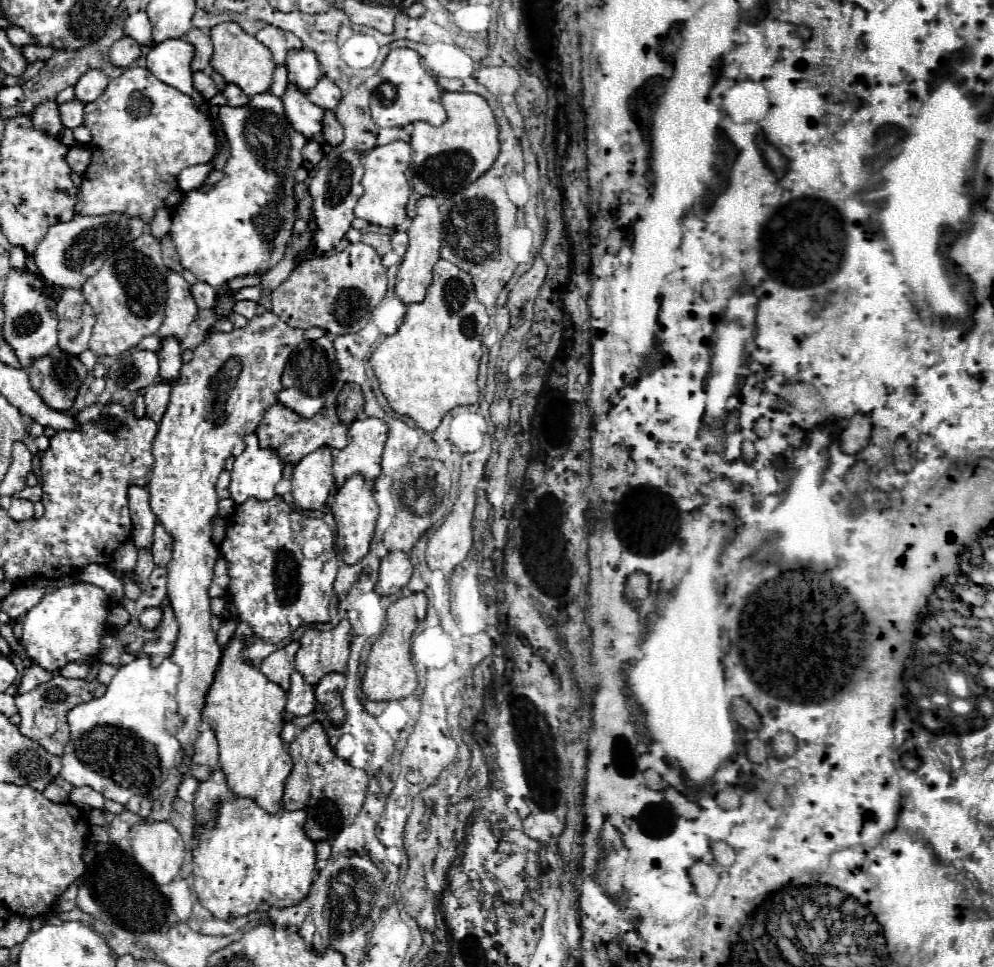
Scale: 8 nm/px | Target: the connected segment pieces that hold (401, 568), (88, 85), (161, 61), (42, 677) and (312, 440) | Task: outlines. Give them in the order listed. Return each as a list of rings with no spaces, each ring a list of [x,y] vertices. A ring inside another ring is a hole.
[[[389,552],[381,560],[379,580],[375,584],[375,592],[381,596],[397,594],[401,588],[407,586],[413,574],[413,564],[405,552]]]
[[[89,70],[77,84],[75,84],[75,98],[81,104],[91,104],[101,96],[105,86],[109,84],[109,78],[101,70]]]
[[[171,38],[151,48],[147,54],[147,68],[165,84],[189,94],[195,104],[207,112],[207,102],[199,96],[197,90],[193,90],[191,82],[191,60],[193,60],[195,48],[183,40],[183,38]]]
[[[33,664],[31,668],[25,668],[25,672],[23,672],[23,678],[21,678],[21,684],[19,684],[19,694],[25,694],[25,692],[33,690],[35,686],[39,686],[43,682],[49,682],[51,678],[53,678],[53,672],[43,670],[41,666]]]
[[[275,404],[265,412],[255,434],[259,436],[261,448],[275,448],[279,452],[279,458],[283,462],[291,462],[291,464],[299,462],[303,456],[315,452],[321,446],[331,446],[331,448],[347,446],[347,426],[341,424],[341,420],[337,418],[337,412],[331,408],[323,408],[311,420],[305,420],[305,418],[293,414],[291,410],[287,410],[283,404]]]

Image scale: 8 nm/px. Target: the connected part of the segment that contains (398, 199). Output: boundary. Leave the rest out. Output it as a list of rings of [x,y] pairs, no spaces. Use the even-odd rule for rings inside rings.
[[[391,142],[385,146],[377,146],[371,152],[367,152],[363,156],[363,166],[365,166],[365,174],[363,174],[363,196],[359,198],[357,206],[355,206],[355,216],[363,218],[375,226],[385,226],[385,228],[397,228],[399,224],[405,222],[407,214],[405,214],[405,204],[409,200],[411,188],[407,182],[407,168],[411,162],[411,146],[409,142]]]

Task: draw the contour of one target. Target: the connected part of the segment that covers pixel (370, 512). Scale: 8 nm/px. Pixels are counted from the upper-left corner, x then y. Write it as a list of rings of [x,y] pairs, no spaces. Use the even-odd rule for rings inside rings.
[[[361,474],[351,476],[339,488],[331,510],[333,510],[335,522],[337,522],[337,534],[339,534],[341,544],[343,544],[343,560],[347,564],[355,564],[355,562],[359,562],[369,552],[369,546],[371,546],[371,540],[373,540],[375,520],[379,516],[379,508],[377,508],[377,502],[373,498],[371,484]]]

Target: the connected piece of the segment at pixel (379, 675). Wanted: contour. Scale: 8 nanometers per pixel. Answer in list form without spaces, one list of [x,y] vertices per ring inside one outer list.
[[[423,592],[403,596],[389,606],[387,628],[372,645],[367,670],[363,676],[363,694],[369,700],[373,702],[401,700],[413,694],[413,690],[417,688],[417,676],[411,662],[411,636],[415,634],[419,622],[425,620],[425,616],[427,616],[427,596]]]

